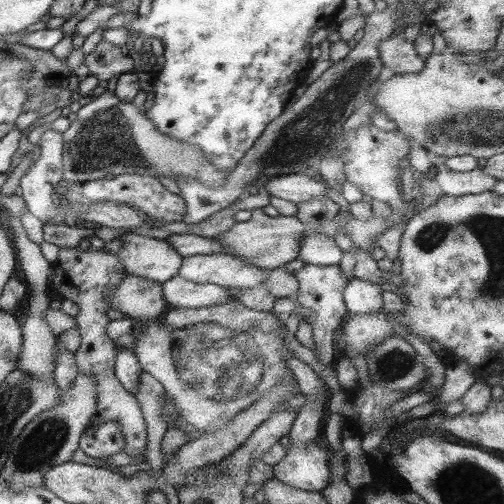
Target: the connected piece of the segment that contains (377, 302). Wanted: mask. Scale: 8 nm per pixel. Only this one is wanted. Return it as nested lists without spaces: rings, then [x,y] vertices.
[[[352,277],[345,285],[342,300],[346,311],[354,316],[374,314],[382,310],[380,286],[367,280]]]

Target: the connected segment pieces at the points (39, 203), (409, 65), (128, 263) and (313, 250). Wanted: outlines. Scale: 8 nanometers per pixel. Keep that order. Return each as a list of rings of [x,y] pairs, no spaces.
[[[47,129],[39,137],[40,153],[38,158],[20,178],[19,194],[23,198],[26,208],[42,223],[53,222],[51,211],[55,205],[53,198],[54,187],[61,181],[61,154],[63,143],[62,133]]]
[[[402,33],[391,34],[387,40],[377,44],[377,54],[382,66],[389,68],[393,74],[419,72],[423,61],[419,58],[411,40],[405,39]]]
[[[122,233],[117,240],[121,246],[115,254],[127,274],[163,283],[177,275],[183,263],[183,257],[165,239]]]
[[[313,232],[299,240],[298,258],[303,263],[315,266],[337,265],[342,256],[343,251],[331,236]]]

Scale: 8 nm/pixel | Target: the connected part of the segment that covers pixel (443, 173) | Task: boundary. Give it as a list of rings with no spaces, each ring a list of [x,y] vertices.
[[[443,165],[435,166],[434,174],[428,177],[441,189],[441,194],[449,196],[491,191],[497,182],[497,178],[485,174],[481,168],[475,168],[471,172],[453,172]]]

